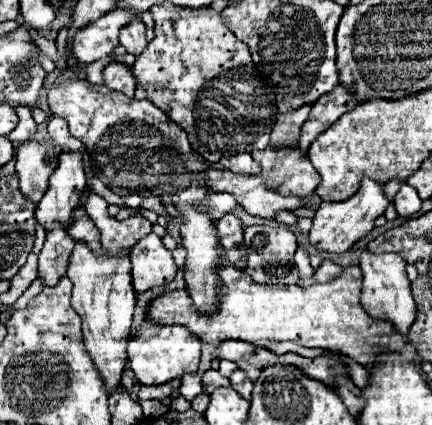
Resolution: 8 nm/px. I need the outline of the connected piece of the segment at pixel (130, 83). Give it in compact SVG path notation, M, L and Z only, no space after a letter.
M110 63L104 67L104 79L106 85L114 91L124 93L126 97L134 97L134 89L136 89L136 81L132 77L130 67L120 65L120 63Z

